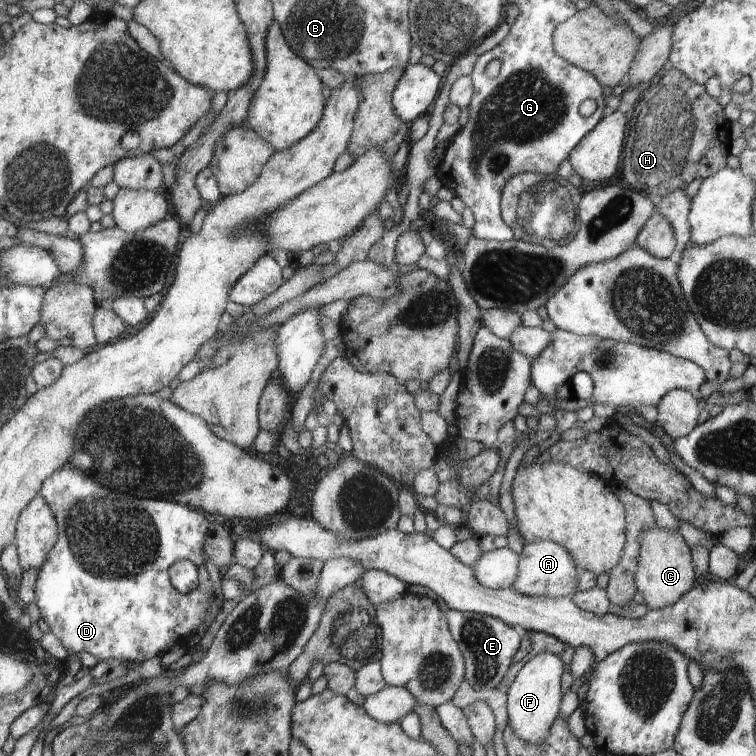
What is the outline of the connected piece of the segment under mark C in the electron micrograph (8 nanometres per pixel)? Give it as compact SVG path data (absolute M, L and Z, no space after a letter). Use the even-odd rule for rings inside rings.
M658 524L645 530L639 541L641 549L634 580L637 590L642 592L645 598L645 605L648 610L652 610L676 604L682 596L692 590L696 580L690 548L680 538L680 534L674 534L670 529L661 529Z

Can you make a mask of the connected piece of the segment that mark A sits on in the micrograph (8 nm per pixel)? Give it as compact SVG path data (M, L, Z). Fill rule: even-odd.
M537 540L526 543L518 552L520 556L518 575L512 586L514 592L529 597L558 598L572 596L575 592L577 576L580 572L570 552L554 541Z

